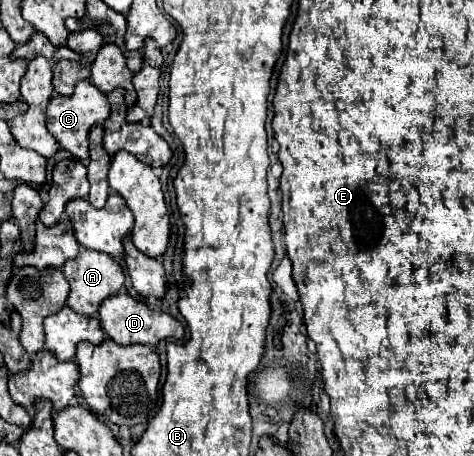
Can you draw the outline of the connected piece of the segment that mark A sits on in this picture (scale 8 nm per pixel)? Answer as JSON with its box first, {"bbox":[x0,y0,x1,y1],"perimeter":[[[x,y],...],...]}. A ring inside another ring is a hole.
{"bbox":[61,250,125,316],"perimeter":[[[93,250],[79,252],[75,258],[71,258],[71,262],[65,262],[61,270],[63,270],[63,274],[71,286],[67,306],[79,314],[85,314],[85,316],[93,316],[99,310],[99,304],[107,296],[113,296],[121,290],[123,280],[125,280],[123,268],[111,256],[107,256],[103,252],[93,252]]]}

